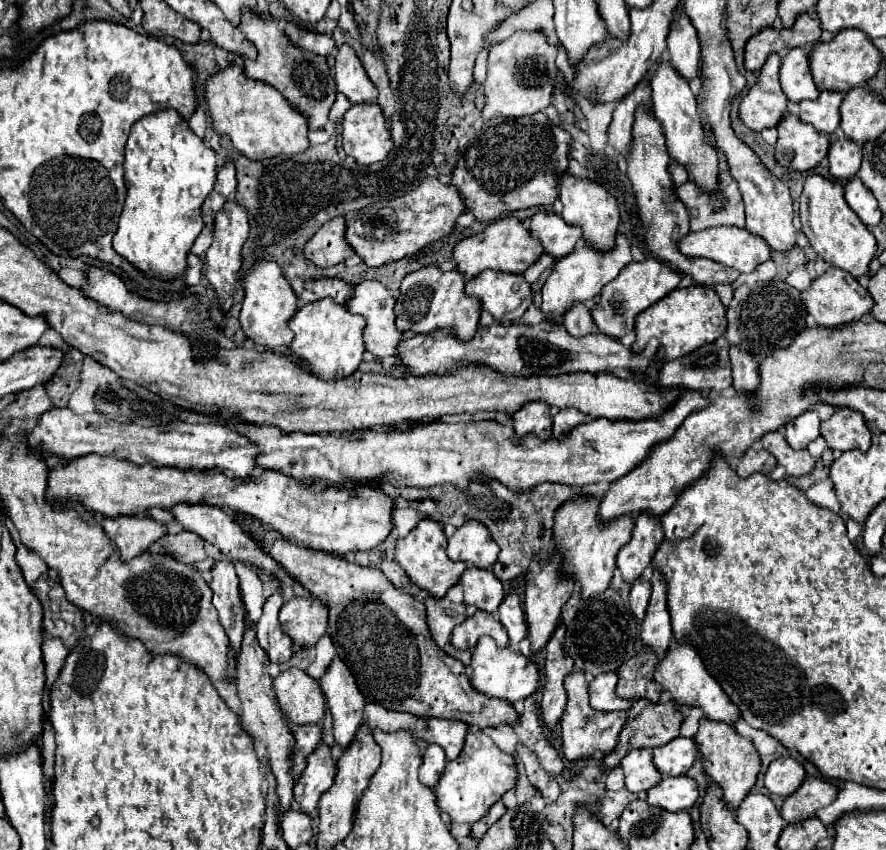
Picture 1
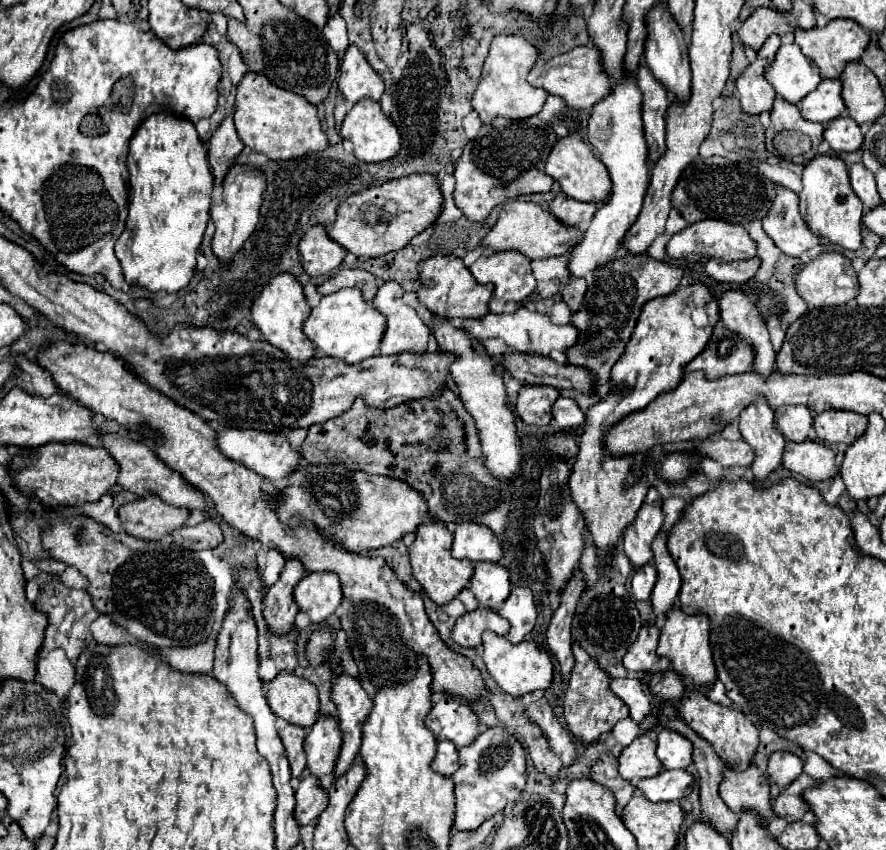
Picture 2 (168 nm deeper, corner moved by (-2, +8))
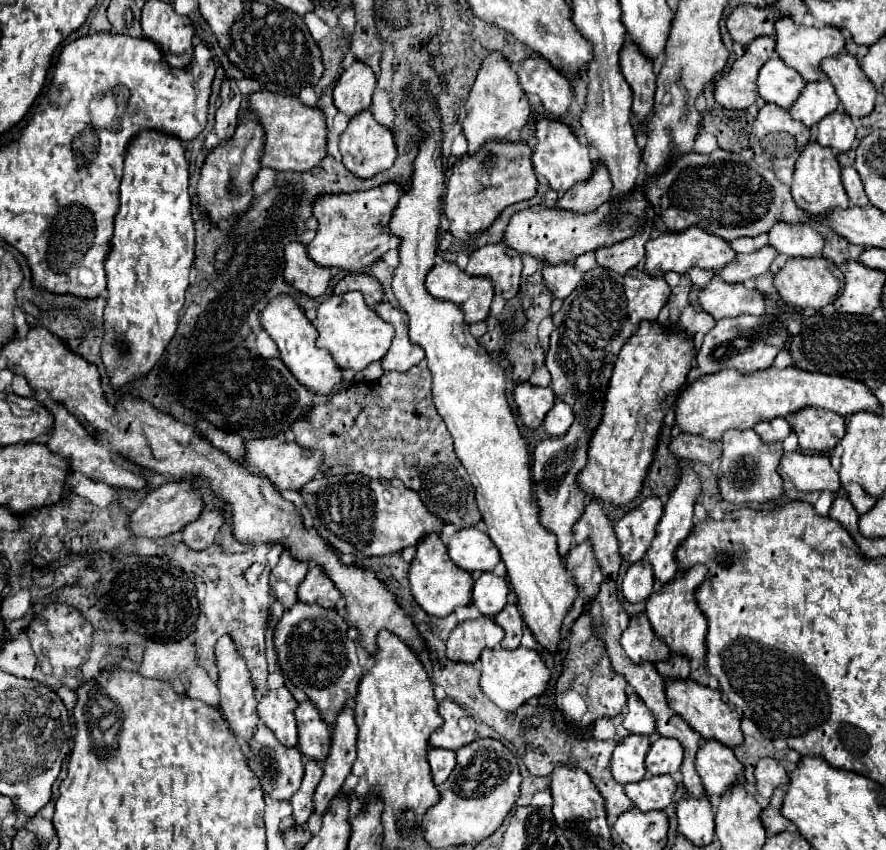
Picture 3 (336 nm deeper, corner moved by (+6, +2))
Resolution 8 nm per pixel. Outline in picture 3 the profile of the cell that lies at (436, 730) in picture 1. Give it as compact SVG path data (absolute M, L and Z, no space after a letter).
M444 700L438 704L438 714L444 718L444 724L430 734L430 744L434 748L458 750L476 740L474 718L456 702Z

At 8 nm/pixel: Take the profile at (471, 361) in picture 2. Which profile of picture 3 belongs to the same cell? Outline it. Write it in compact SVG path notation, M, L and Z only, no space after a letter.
M424 106L424 126L428 126L428 138L424 140L424 146L420 146L420 154L416 156L416 162L414 162L414 176L412 176L412 188L400 198L394 214L392 214L392 220L390 220L390 232L396 234L402 244L400 244L400 264L398 268L394 270L394 280L392 280L392 290L394 290L394 296L398 298L400 302L400 308L410 316L410 340L420 344L426 352L426 360L428 360L428 368L432 372L432 394L434 394L434 402L436 402L436 408L438 408L438 414L444 418L452 438L454 438L454 450L456 450L456 456L460 458L460 462L466 466L466 472L470 476L470 482L472 486L476 488L476 502L478 502L478 508L484 516L484 524L488 528L488 536L490 540L496 544L496 548L500 550L500 556L506 564L506 570L508 570L508 578L510 578L510 584L514 586L514 592L518 596L518 606L520 606L520 612L522 612L522 618L526 622L526 626L530 628L530 632L536 636L536 640L548 648L550 652L556 652L558 646L560 646L560 622L564 620L564 614L568 612L568 606L572 606L574 598L576 598L576 586L572 582L572 576L568 574L564 562L560 560L558 556L558 550L556 550L556 536L548 534L548 530L542 530L540 522L538 522L538 514L536 514L536 504L532 504L532 476L530 476L530 456L528 456L528 448L524 444L524 440L520 438L520 430L516 426L516 420L512 416L512 410L506 402L506 376L504 376L504 370L500 366L496 366L490 358L490 354L474 340L474 336L470 334L468 330L468 324L464 322L464 314L462 310L452 304L452 302L440 302L436 298L432 298L424 286L424 278L426 278L426 272L434 266L434 250L436 250L436 232L438 232L438 226L440 226L440 210L442 210L442 196L444 196L444 172L442 172L442 162L440 162L440 122L436 122L436 110L432 110L432 106Z

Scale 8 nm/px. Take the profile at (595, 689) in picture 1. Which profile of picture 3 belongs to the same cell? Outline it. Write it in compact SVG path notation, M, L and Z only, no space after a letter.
M632 692L628 694L628 712L626 712L626 730L630 734L652 734L654 730L654 716L644 706L644 702Z

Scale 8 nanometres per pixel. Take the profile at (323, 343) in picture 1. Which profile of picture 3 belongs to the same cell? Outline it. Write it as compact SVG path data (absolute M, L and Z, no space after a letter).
M346 292L340 296L328 296L316 312L312 324L318 330L316 346L324 348L332 354L336 366L340 370L364 370L370 362L380 360L392 342L392 326L384 322L372 308L366 306L360 292Z

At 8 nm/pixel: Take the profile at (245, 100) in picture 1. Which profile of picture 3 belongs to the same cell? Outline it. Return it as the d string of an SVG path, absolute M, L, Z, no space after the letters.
M266 90L248 94L246 106L252 114L256 114L266 132L264 154L260 158L262 166L272 170L304 172L314 168L326 156L326 120L318 108L308 108L298 98L272 94Z

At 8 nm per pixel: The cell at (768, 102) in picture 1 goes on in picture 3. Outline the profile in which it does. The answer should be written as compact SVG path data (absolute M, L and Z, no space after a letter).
M770 36L756 38L746 46L742 58L738 58L730 72L716 82L716 102L728 110L748 110L758 102L756 78L762 64L774 56L774 40Z

